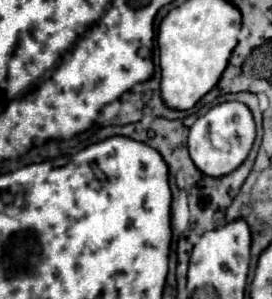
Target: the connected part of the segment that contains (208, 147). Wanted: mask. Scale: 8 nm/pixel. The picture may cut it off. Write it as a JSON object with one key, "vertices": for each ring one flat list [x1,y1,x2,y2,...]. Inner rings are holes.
{"vertices":[[239,101,219,103,201,115,189,129,187,147,196,168,210,177,223,177,237,169,249,155,255,141,255,121,247,105]]}

